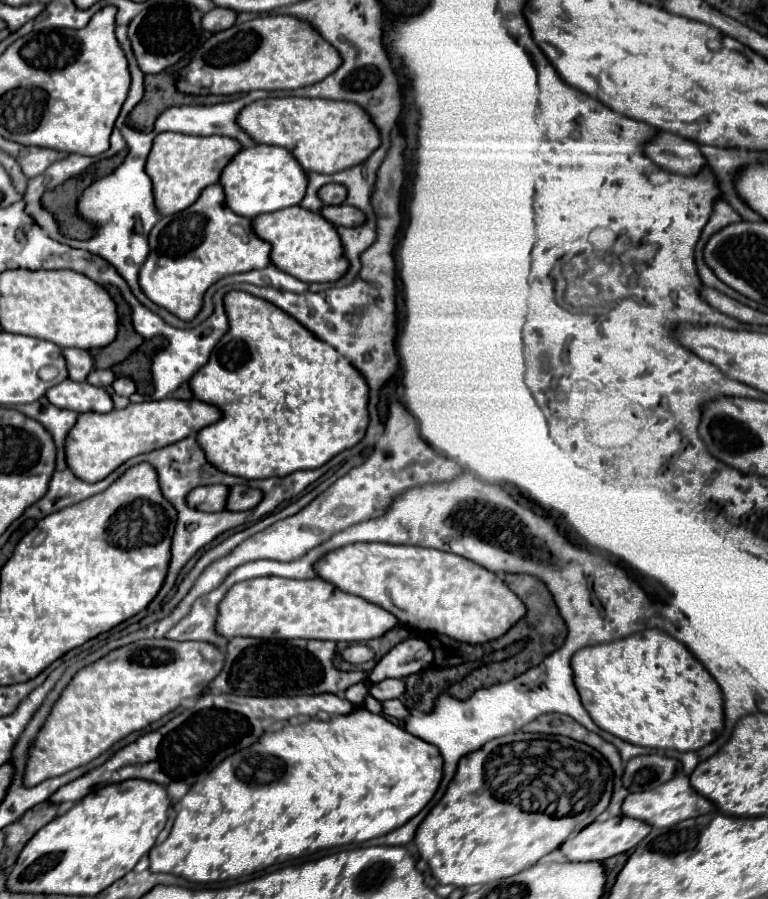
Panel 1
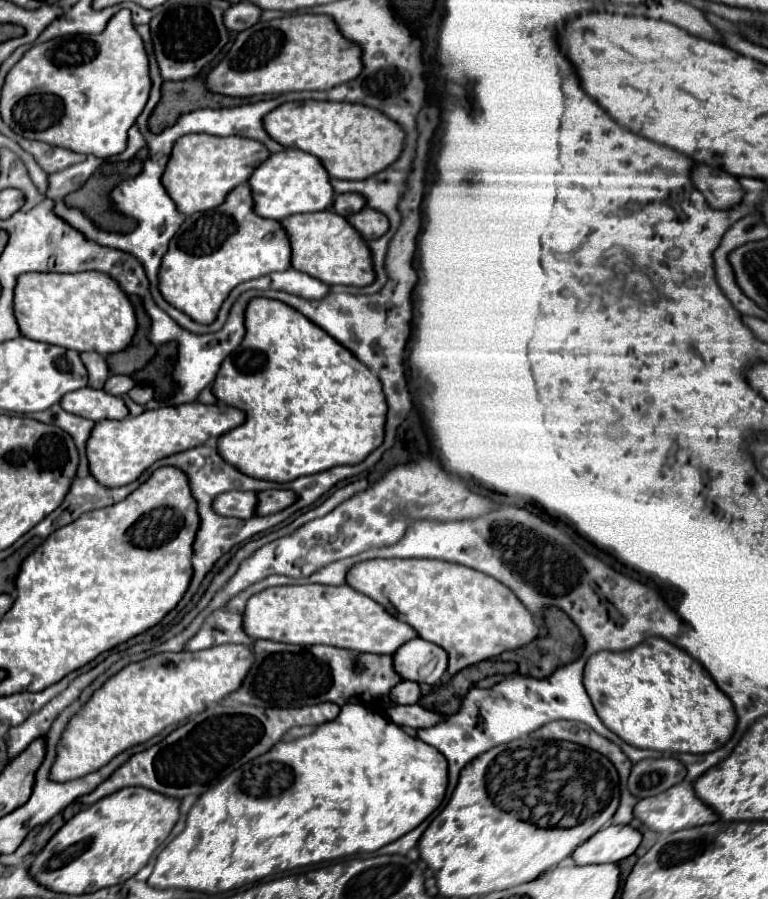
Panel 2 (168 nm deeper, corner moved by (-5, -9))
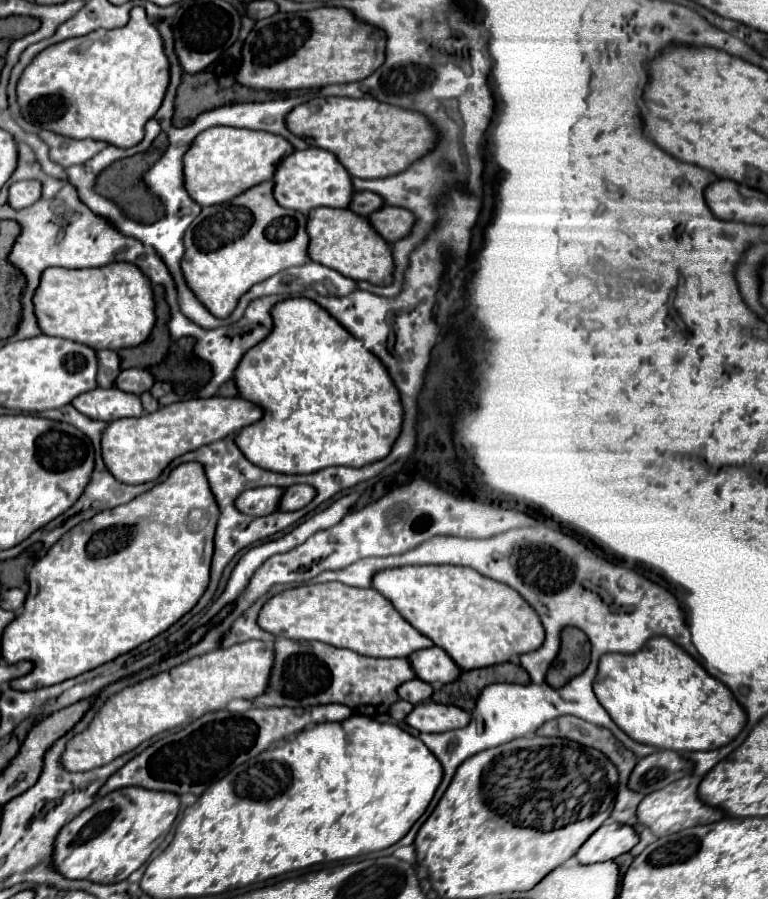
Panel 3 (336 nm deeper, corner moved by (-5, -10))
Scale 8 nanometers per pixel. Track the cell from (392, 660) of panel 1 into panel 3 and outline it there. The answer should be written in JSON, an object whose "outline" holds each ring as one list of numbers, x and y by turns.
{"outline":[[439,646,427,648,427,650,419,650,415,654,409,656,417,678,433,684,433,682,453,682,457,680,457,676,461,674,461,668,453,662,453,658]]}

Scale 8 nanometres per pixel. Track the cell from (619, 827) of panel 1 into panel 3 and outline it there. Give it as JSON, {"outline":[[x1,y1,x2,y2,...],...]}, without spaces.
{"outline":[[605,824,581,850,577,850,575,858,579,864,595,864,595,862,605,862,613,860,619,854,629,852,635,844,639,842,639,836,635,830,627,824]]}

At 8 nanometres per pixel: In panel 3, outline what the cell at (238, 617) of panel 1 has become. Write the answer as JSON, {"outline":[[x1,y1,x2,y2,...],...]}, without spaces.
{"outline":[[341,582,303,584,273,596,259,612,259,626,291,640,319,640,373,658,409,658,433,642,417,632,375,588,351,588]]}

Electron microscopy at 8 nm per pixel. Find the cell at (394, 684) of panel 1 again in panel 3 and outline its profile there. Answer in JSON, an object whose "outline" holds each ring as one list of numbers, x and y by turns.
{"outline":[[415,678,415,680,409,680,409,682,401,684,397,692,399,692,399,698,403,698,411,704,419,704,419,702,425,702,425,700,431,698,433,688,431,688,431,684]]}

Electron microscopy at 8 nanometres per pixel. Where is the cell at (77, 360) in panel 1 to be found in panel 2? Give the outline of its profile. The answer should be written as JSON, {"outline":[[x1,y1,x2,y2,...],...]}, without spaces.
{"outline":[[81,353,81,361,83,361,83,365,87,367,87,373,89,373,89,387,103,389,103,383,109,377,109,369,107,369,107,363,105,363,103,355]]}

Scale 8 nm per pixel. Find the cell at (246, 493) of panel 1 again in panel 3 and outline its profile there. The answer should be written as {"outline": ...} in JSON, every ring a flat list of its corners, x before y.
{"outline":[[295,484,285,490,279,510,299,510,305,508,315,498,315,488,309,484]]}

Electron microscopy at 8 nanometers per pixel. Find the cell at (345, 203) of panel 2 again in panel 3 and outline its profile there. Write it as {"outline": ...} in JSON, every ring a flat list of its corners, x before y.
{"outline":[[355,192,349,208,361,216,369,216,375,210,379,210,383,204,385,204,383,198,379,198,379,194,375,194,375,192]]}

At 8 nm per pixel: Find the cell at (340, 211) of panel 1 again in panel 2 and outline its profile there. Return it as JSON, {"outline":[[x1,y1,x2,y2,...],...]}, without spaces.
{"outline":[[363,207,359,213,349,215,347,221,357,229,357,233,361,233,361,237,365,241,377,239,389,229,387,217,375,209,371,209,371,207]]}

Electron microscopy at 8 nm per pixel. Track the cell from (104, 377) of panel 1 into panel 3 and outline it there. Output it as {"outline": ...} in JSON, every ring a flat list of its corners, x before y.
{"outline":[[129,368,129,370,121,370,121,374,117,376,115,386,123,392,131,392,131,394,143,394,145,390,149,390,153,386,155,378,149,370,141,370,141,368]]}

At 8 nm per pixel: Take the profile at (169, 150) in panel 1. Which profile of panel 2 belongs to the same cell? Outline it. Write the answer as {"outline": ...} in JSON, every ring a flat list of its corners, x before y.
{"outline":[[203,133,185,135,173,145,163,173,163,187,183,215,215,209,225,201,227,193,245,183,251,171,267,157,269,151,265,151,265,145,259,141,247,141,245,137,209,137]]}

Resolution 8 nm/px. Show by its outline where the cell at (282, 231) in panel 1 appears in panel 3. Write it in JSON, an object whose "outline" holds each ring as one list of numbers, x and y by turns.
{"outline":[[315,208,309,212,307,234,311,238,309,244,309,258,325,264,347,278,353,280,367,280,371,284,391,284,393,282,393,252,391,244,383,240,383,236,373,230,365,216,355,214,353,210,345,208]]}

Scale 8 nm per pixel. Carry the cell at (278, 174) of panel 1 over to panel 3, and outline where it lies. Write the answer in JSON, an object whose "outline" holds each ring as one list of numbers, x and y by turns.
{"outline":[[307,148,297,150,291,156,287,156,277,172,275,172,275,198,279,206,309,212,319,206,329,208,349,208,353,198,353,182,345,166,337,160,335,154,323,150,323,148]]}

